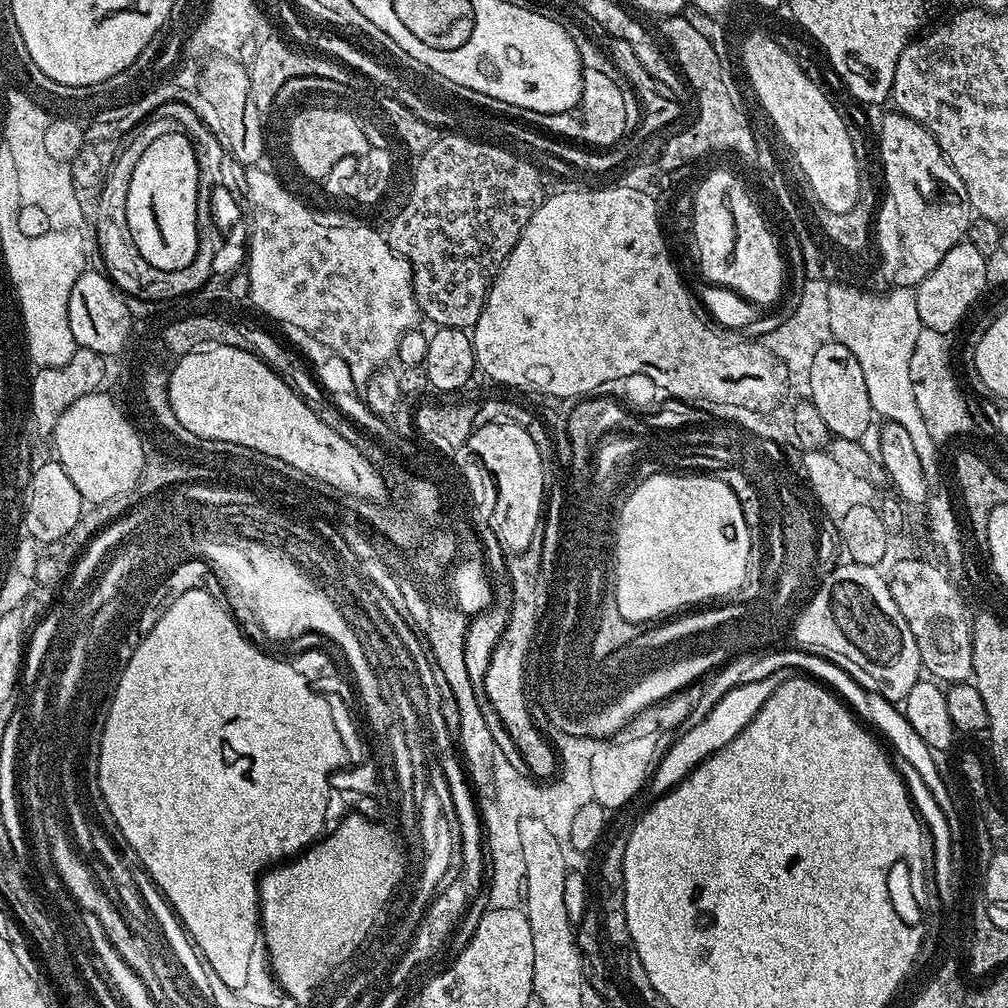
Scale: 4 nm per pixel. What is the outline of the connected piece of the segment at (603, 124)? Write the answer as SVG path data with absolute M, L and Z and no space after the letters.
M585 67L580 101L569 112L535 112L526 110L522 106L511 107L515 115L522 115L529 122L541 125L545 133L553 137L563 138L568 142L579 142L584 146L595 146L600 150L608 150L628 128L628 100L624 97L623 90L620 89L621 81L615 75L612 76L607 76L600 68Z

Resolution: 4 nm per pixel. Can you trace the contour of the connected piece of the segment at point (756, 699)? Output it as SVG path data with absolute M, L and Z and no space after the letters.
M784 667L776 670L770 677L751 683L740 682L726 691L720 699L713 703L706 718L700 723L687 727L685 729L687 731L669 748L661 762L659 759L650 780L650 788L653 788L656 794L663 794L675 788L697 764L731 742L754 719L758 710L778 686L782 686L783 682L797 679L797 676L796 668Z

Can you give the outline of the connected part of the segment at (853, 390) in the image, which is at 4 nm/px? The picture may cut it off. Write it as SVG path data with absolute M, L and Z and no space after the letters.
M831 339L827 344L818 350L818 355L814 358L814 363L810 365L810 399L812 405L822 414L822 422L826 422L829 433L837 440L858 440L863 441L864 435L868 432L868 427L874 421L870 394L866 390L866 378L862 378L862 366L858 366L858 358L846 350L836 340Z

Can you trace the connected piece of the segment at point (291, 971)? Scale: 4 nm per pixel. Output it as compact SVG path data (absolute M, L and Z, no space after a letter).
M348 814L332 830L333 836L320 844L316 852L299 853L291 862L265 871L260 881L260 922L270 971L295 1001L308 1000L312 984L316 984L336 960L344 960L344 956L352 952L356 940L364 936L364 928L372 924L376 908L380 908L384 896L388 896L390 874L396 868L392 840L388 840L380 828L372 828L372 821L364 824L364 815Z

